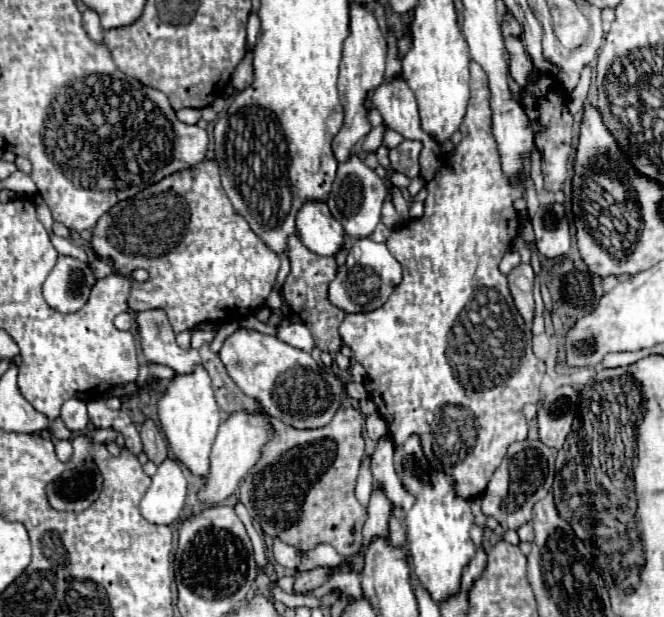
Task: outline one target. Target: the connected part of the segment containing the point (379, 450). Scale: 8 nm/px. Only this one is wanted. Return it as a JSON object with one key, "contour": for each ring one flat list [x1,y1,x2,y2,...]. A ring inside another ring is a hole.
{"contour":[[380,437,376,443,376,451,372,455,370,461,370,471,372,471,372,487,386,491,386,496,392,501,394,505,402,507,403,510,408,511,410,507,416,503,416,499,412,497,408,491,404,493,404,489,400,487,400,479,394,471,394,447,390,437]]}

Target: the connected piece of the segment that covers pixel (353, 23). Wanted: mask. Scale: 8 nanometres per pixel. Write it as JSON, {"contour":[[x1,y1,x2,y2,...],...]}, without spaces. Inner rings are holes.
{"contour":[[350,3,350,35,344,43,344,57,340,63,340,79,338,79,338,91,340,91,340,101,346,113,344,127,332,141,332,151,338,163,346,163,352,155,352,147,356,141,368,135,372,125,366,119,366,107,364,101,370,91,382,85,384,81,384,61,386,61,386,39,372,15,372,11,366,5]]}

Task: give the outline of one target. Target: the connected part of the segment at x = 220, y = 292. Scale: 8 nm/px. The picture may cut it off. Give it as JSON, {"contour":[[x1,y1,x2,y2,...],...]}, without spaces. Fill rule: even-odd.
{"contour":[[204,159,196,167,176,171,166,179,146,187,132,199,116,203,94,227,92,249,100,257,108,257,120,275,130,277,132,269,144,267,150,273,146,283,132,281,130,309,148,311,162,309,174,333,192,329,202,321,222,321,224,315,248,315,252,309,260,307,270,295,276,275,280,269,280,259,270,251,258,235,250,229,246,219,238,215,220,183,220,171,214,159]]}

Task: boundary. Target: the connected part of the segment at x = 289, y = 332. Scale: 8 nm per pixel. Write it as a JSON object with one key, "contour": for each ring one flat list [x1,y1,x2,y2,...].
{"contour":[[288,323,278,327,278,337,296,349,302,349,308,353,314,349,314,339,304,323]]}

